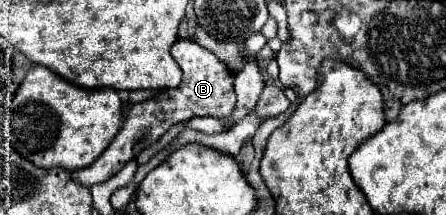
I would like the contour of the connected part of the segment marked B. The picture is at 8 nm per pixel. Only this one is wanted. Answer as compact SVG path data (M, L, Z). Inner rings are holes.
M184 38L178 40L172 46L172 56L178 62L178 66L184 70L182 82L176 88L168 88L162 94L158 94L156 98L132 104L126 122L122 126L122 130L118 132L116 140L112 140L112 144L102 152L102 156L98 156L98 160L82 170L74 170L72 172L72 180L76 180L78 184L90 188L94 184L106 182L108 178L112 178L116 172L122 170L122 166L134 158L138 154L138 146L140 152L146 148L146 144L156 142L166 130L170 130L170 126L182 122L182 120L190 120L194 116L216 116L216 118L228 118L234 104L236 104L236 94L234 94L234 86L232 86L232 72L226 68L224 62L220 62L212 52L204 50L198 42Z

